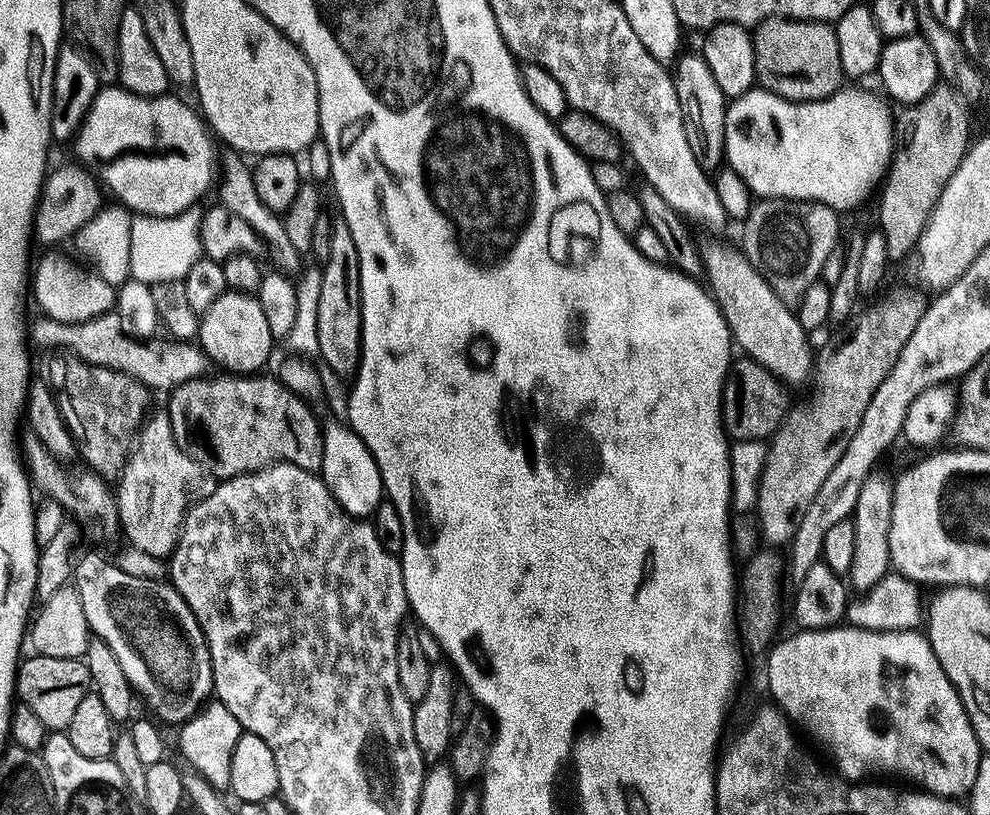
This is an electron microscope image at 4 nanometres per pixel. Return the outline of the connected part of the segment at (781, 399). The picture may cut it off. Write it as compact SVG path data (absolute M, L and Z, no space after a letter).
M747 358L737 359L729 368L723 390L724 429L731 441L767 441L777 433L790 411L787 387L760 364Z

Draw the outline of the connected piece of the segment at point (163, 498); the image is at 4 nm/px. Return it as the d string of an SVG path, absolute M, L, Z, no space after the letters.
M160 410L158 413L155 411L149 415L145 421L144 427L137 436L133 453L118 482L118 487L116 490L117 512L120 518L121 533L126 536L129 547L145 551L152 557L165 561L176 551L189 509L193 504L200 504L213 495L214 490L218 487L218 481L216 476L203 464L190 458L188 453L178 446L169 414L166 410Z

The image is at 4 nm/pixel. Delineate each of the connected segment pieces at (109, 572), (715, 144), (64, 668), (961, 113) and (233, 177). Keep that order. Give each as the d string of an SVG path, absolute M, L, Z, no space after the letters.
M94 552L77 559L72 580L82 598L87 624L91 626L93 635L110 646L134 692L146 700L156 712L156 718L175 726L192 720L215 693L213 659L201 624L176 588L165 581L134 578L117 563L111 563Z
M703 55L679 57L674 68L674 79L678 90L678 102L682 104L680 123L686 126L686 138L690 141L690 150L694 150L694 158L705 170L719 169L725 163L726 120L730 105L729 97L722 94L722 86L714 79L710 66Z
M35 654L29 657L29 660L27 657L21 663L20 673L16 675L16 695L19 703L29 707L49 733L67 733L78 706L94 688L88 665L84 660L70 658L46 658Z
M938 86L921 104L905 107L901 111L904 113L899 113L898 147L879 193L878 228L886 238L889 261L902 260L917 249L932 211L938 206L950 178L954 178L958 166L968 155L973 136L964 107L965 101L955 88Z
M228 150L225 153L225 156L224 153L222 156L222 179L218 184L218 192L220 188L219 203L234 214L238 214L238 218L242 218L242 222L249 223L251 228L260 235L267 249L270 252L272 250L275 262L285 275L292 278L301 275L306 266L306 262L303 262L305 259L302 253L291 245L281 213L270 210L270 206L266 206L266 202L262 202L262 198L258 198L256 178L250 164L248 168L247 162L249 163L249 161L235 150Z

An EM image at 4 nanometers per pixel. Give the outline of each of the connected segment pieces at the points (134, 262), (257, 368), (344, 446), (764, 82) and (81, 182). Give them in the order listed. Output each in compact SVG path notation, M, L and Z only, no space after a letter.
M199 211L183 212L181 216L141 216L133 222L133 241L131 243L130 266L131 279L151 286L182 282L194 270L194 266L204 251L200 240Z
M231 291L218 298L210 310L203 313L200 324L199 347L204 349L209 361L216 364L217 369L228 374L235 374L241 378L260 374L272 356L272 347L277 347L278 341L274 334L270 334L270 325L266 313L262 311L259 299L255 295L248 295Z
M332 420L323 425L322 470L319 475L324 485L334 494L338 506L346 510L355 520L368 520L376 515L378 506L385 503L386 493L382 482L382 470L374 462L374 454L362 442L362 438L347 423Z
M766 20L755 29L756 75L758 84L765 92L772 92L784 100L798 104L818 103L828 100L845 87L846 77L842 70L842 54L838 54L838 38L831 24L804 23L798 20Z
M77 167L60 168L57 172L55 169L45 179L34 225L34 236L39 243L40 240L44 244L60 244L68 239L71 241L105 207L101 181L87 167Z

